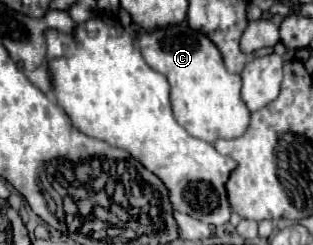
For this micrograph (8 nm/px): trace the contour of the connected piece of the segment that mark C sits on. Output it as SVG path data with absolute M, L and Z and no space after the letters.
M187 23L143 33L139 49L145 63L163 73L171 85L171 107L179 125L183 125L193 137L213 143L215 139L239 137L249 125L249 109L241 101L241 77L229 73L223 65L219 49L199 31L193 31Z

